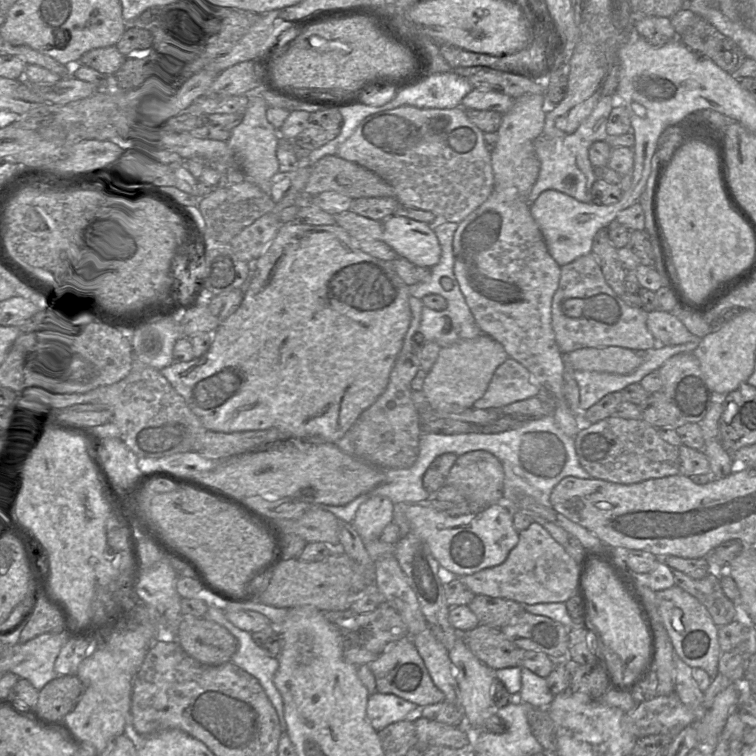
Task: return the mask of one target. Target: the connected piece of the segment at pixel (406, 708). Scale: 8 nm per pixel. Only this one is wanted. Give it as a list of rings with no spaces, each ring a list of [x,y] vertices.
[[[376,691],[369,696],[366,713],[372,727],[379,732],[392,723],[422,717],[421,708],[395,695]]]

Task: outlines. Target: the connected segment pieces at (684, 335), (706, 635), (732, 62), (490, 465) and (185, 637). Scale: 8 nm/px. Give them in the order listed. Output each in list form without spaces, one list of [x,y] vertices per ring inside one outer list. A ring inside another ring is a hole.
[[[650,311],[647,313],[646,325],[656,341],[665,346],[701,339],[694,336],[672,312]]]
[[[673,586],[656,592],[657,608],[675,654],[691,668],[700,668],[711,678],[717,676],[721,649],[718,628],[708,610],[695,597]]]
[[[681,9],[670,17],[677,38],[695,53],[712,60],[718,67],[731,74],[741,67],[747,58],[740,47],[729,37],[718,31],[703,17],[689,9]]]
[[[477,450],[458,456],[445,484],[456,487],[475,508],[503,502],[505,473],[500,460]]]
[[[191,615],[182,616],[178,643],[189,656],[206,665],[231,661],[238,647],[236,638],[225,627]]]

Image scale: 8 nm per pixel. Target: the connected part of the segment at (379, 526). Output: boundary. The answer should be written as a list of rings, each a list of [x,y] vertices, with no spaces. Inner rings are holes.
[[[372,496],[359,506],[352,524],[364,545],[380,538],[384,528],[393,521],[393,508],[393,502],[385,496]]]

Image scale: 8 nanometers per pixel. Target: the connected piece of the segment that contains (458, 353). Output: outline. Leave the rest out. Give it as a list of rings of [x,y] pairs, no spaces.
[[[484,333],[441,347],[436,362],[426,374],[422,389],[431,409],[472,408],[485,394],[495,370],[508,358],[502,344]]]

